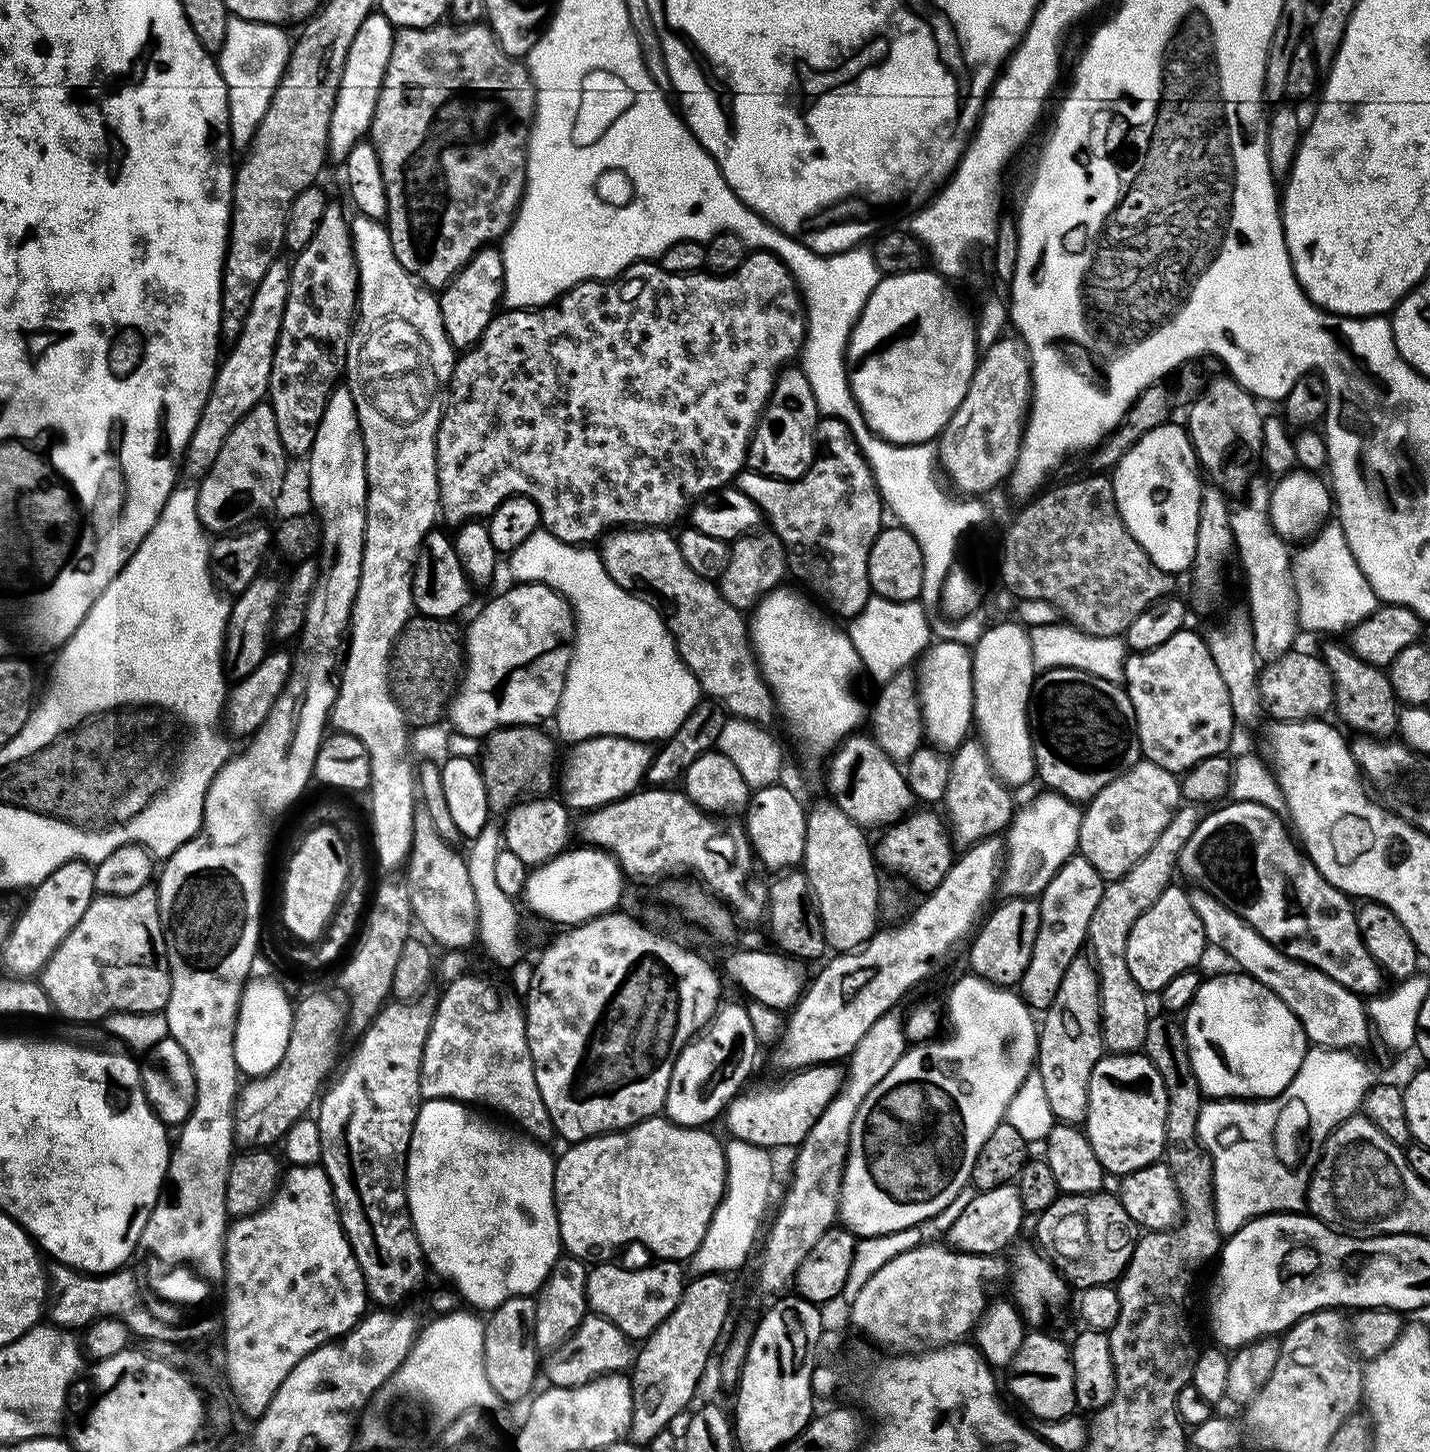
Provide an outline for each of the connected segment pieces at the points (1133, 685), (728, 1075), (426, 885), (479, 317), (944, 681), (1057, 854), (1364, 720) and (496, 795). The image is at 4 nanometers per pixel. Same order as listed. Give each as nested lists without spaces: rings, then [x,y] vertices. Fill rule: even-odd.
[[[1182,630],[1149,652],[1129,655],[1123,683],[1136,715],[1136,733],[1143,759],[1183,774],[1211,756],[1227,753],[1234,719],[1230,694],[1222,680],[1207,639]]]
[[[721,1003],[708,1027],[676,1055],[663,1115],[681,1128],[708,1126],[747,1085],[744,1083],[756,1064],[756,1050],[758,1043],[745,1005]]]
[[[417,811],[412,827],[412,849],[408,851],[406,887],[412,914],[417,925],[424,927],[429,941],[437,940],[444,950],[464,950],[477,939],[478,905],[467,873],[467,859],[456,853],[449,841],[443,840],[430,822],[430,814]]]
[[[499,247],[479,248],[458,270],[458,274],[439,293],[442,310],[442,326],[446,330],[446,338],[457,350],[467,350],[480,341],[486,326],[498,314],[504,298],[504,254]]]
[[[949,640],[933,643],[921,657],[917,685],[927,739],[944,752],[952,752],[969,737],[973,723],[973,674],[969,647]]]
[[[1051,790],[1041,791],[1041,796],[1036,796],[1024,809],[1017,811],[1012,817],[1011,824],[1006,829],[1006,851],[1002,856],[1002,871],[998,876],[998,888],[1005,897],[1027,896],[1039,897],[1050,878],[1070,857],[1077,855],[1080,842],[1081,809],[1073,801]]]
[[[1340,644],[1326,645],[1322,659],[1332,675],[1334,712],[1340,715],[1339,723],[1345,729],[1353,728],[1354,731],[1361,732],[1359,735],[1364,738],[1395,737],[1400,726],[1402,704],[1396,698],[1392,683],[1388,681],[1387,671],[1376,668],[1354,655],[1351,647],[1344,645],[1343,648]]]
[[[512,725],[508,728],[500,728],[487,737],[485,741],[487,756],[481,763],[481,772],[486,782],[488,807],[493,813],[505,813],[517,803],[518,792],[524,779],[526,780],[525,788],[531,789],[533,791],[531,793],[536,796],[549,793],[546,791],[549,790],[551,784],[553,787],[554,744],[544,730],[537,725]]]

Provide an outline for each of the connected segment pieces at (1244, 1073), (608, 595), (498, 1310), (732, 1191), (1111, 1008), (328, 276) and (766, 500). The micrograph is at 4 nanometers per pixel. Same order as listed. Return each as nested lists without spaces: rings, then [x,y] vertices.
[[[1240,970],[1233,971],[1229,976],[1201,979],[1194,998],[1182,1016],[1184,1039],[1188,1042],[1190,1062],[1200,1083],[1200,1091],[1208,1098],[1266,1100],[1279,1097],[1286,1086],[1290,1086],[1294,1074],[1298,1074],[1310,1041],[1298,1018],[1278,994],[1252,976]]]
[[[537,530],[530,538],[526,538],[526,542],[522,542],[522,546],[518,546],[507,557],[508,568],[512,571],[513,581],[523,582],[525,584],[550,584],[553,585],[557,592],[572,605],[574,615],[576,617],[576,643],[572,654],[572,661],[568,667],[568,677],[564,683],[562,690],[562,698],[560,699],[560,707],[557,708],[554,717],[554,724],[560,727],[562,735],[568,739],[568,742],[577,742],[580,740],[593,739],[596,736],[620,736],[622,739],[632,739],[643,742],[663,742],[674,734],[674,730],[678,730],[678,726],[682,726],[682,722],[686,722],[686,718],[701,703],[702,693],[700,683],[696,680],[691,670],[685,664],[684,659],[680,657],[680,651],[676,648],[676,642],[672,639],[672,634],[668,630],[667,623],[657,605],[651,599],[645,598],[636,592],[627,592],[622,586],[618,586],[618,582],[614,582],[614,578],[610,578],[610,574],[606,574],[604,563],[600,560],[599,551],[593,550],[588,546],[579,544],[567,544],[552,536],[546,530]]]
[[[515,1296],[491,1309],[489,1316],[492,1317],[484,1320],[486,1378],[490,1386],[494,1386],[494,1394],[498,1394],[501,1401],[520,1400],[537,1387],[535,1384],[536,1376],[538,1380],[538,1349],[534,1334],[536,1301],[532,1296]]]
[[[733,1139],[724,1149],[728,1166],[724,1197],[716,1207],[714,1218],[706,1230],[702,1244],[708,1252],[707,1271],[712,1274],[732,1274],[748,1260],[752,1243],[760,1232],[760,1219],[768,1208],[768,1191],[772,1188],[772,1160],[769,1149]]]
[[[1185,803],[1177,808],[1170,822],[1166,822],[1166,830],[1158,834],[1154,846],[1150,846],[1150,850],[1146,850],[1146,854],[1142,854],[1142,858],[1138,858],[1130,870],[1126,870],[1126,874],[1117,880],[1107,881],[1102,898],[1098,898],[1098,906],[1094,906],[1086,948],[1100,983],[1100,1035],[1109,1053],[1143,1049],[1150,1017],[1149,997],[1138,986],[1138,982],[1134,982],[1130,966],[1126,966],[1126,942],[1134,922],[1138,922],[1138,918],[1142,918],[1142,914],[1146,914],[1146,910],[1150,910],[1150,906],[1154,906],[1154,902],[1158,902],[1158,898],[1173,883],[1172,875],[1177,875],[1182,846],[1190,842],[1190,834],[1198,830],[1201,819],[1202,812],[1197,805]]]
[[[332,202],[322,214],[317,232],[310,239],[309,244],[301,252],[295,253],[291,261],[286,314],[282,314],[282,330],[278,334],[274,362],[270,366],[267,399],[278,422],[278,438],[282,438],[282,446],[289,457],[307,457],[309,450],[312,449],[314,434],[322,418],[322,410],[326,410],[328,396],[337,381],[341,379],[344,370],[348,340],[352,337],[358,311],[359,291],[360,275],[356,273],[356,255],[352,249],[350,220],[347,215],[344,217],[343,210]]]
[[[833,416],[821,419],[816,438],[818,455],[802,478],[776,480],[745,470],[736,477],[734,486],[759,506],[767,523],[772,523],[771,531],[782,542],[791,575],[796,575],[813,597],[821,596],[829,613],[851,618],[866,606],[870,595],[868,559],[885,523],[886,508],[872,467],[846,422]]]

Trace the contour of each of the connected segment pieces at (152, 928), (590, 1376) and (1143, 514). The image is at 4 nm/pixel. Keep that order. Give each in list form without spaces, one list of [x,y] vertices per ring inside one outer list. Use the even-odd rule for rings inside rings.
[[[155,887],[143,888],[129,896],[105,896],[100,894],[93,898],[90,906],[86,906],[86,914],[82,914],[82,922],[78,922],[78,926],[74,926],[74,930],[70,930],[70,934],[66,934],[66,938],[58,946],[58,950],[54,950],[54,954],[45,962],[42,971],[38,973],[38,979],[40,985],[46,990],[46,994],[50,994],[53,1009],[57,1013],[61,1012],[68,1020],[81,1020],[82,1023],[88,1024],[91,1020],[103,1021],[116,1013],[163,1013],[164,1007],[168,1005],[168,999],[170,998],[172,973],[168,970],[168,955],[164,953],[164,931],[160,925],[160,911],[156,901]]]
[[[595,1314],[585,1315],[581,1320],[576,1333],[560,1345],[547,1353],[548,1361],[543,1361],[542,1376],[548,1379],[547,1383],[554,1388],[573,1388],[589,1384],[597,1376],[616,1374],[627,1369],[634,1360],[634,1348],[631,1348],[630,1337],[622,1334],[614,1322],[604,1316]]]
[[[1172,423],[1151,428],[1117,462],[1110,479],[1116,495],[1116,509],[1130,534],[1134,534],[1152,560],[1166,560],[1167,570],[1181,574],[1193,567],[1202,481],[1196,451],[1192,449],[1187,431]]]

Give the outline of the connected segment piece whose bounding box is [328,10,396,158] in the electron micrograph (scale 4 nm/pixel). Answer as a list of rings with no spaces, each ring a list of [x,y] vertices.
[[[379,10],[368,15],[366,22],[362,22],[358,29],[358,35],[350,46],[350,54],[346,54],[342,82],[338,82],[338,98],[330,114],[329,157],[348,156],[350,150],[354,150],[354,146],[371,133],[374,110],[378,106],[378,94],[382,90],[386,66],[390,66],[390,50],[394,46],[395,37],[396,29]]]

